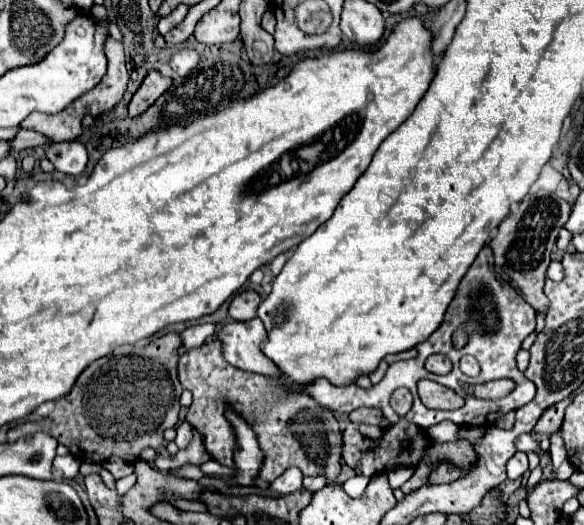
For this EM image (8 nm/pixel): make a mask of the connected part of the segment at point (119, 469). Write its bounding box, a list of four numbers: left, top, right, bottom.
[102,458,134,480]

